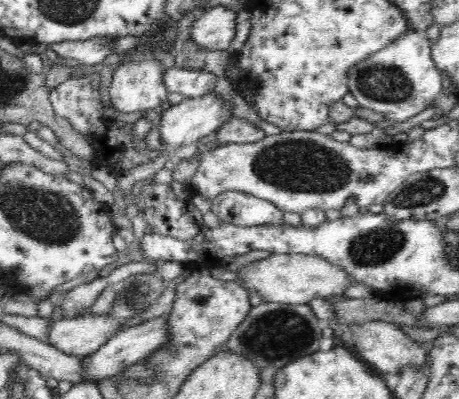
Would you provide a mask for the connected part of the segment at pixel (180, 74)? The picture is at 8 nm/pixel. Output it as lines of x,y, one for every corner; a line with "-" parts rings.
173,66
165,70
163,82
169,95
179,93
184,98
204,97
213,93
218,76
203,70
188,70

